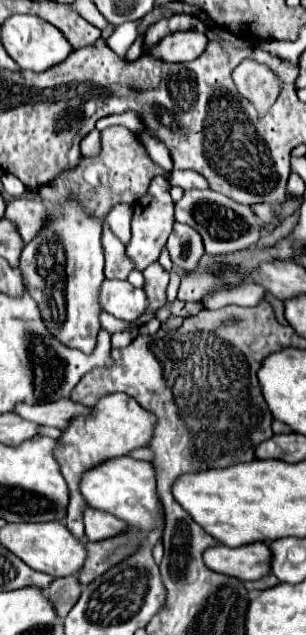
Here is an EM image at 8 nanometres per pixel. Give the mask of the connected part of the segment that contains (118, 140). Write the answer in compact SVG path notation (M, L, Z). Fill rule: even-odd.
M112 126L100 132L100 154L96 156L84 156L76 168L70 168L62 174L58 174L52 182L42 186L42 198L58 202L58 198L64 198L66 194L74 194L84 202L88 210L94 210L94 214L104 214L118 202L134 204L142 194L146 194L150 180L156 174L168 176L168 172L158 170L142 150L142 144L138 138L126 130L124 126Z

